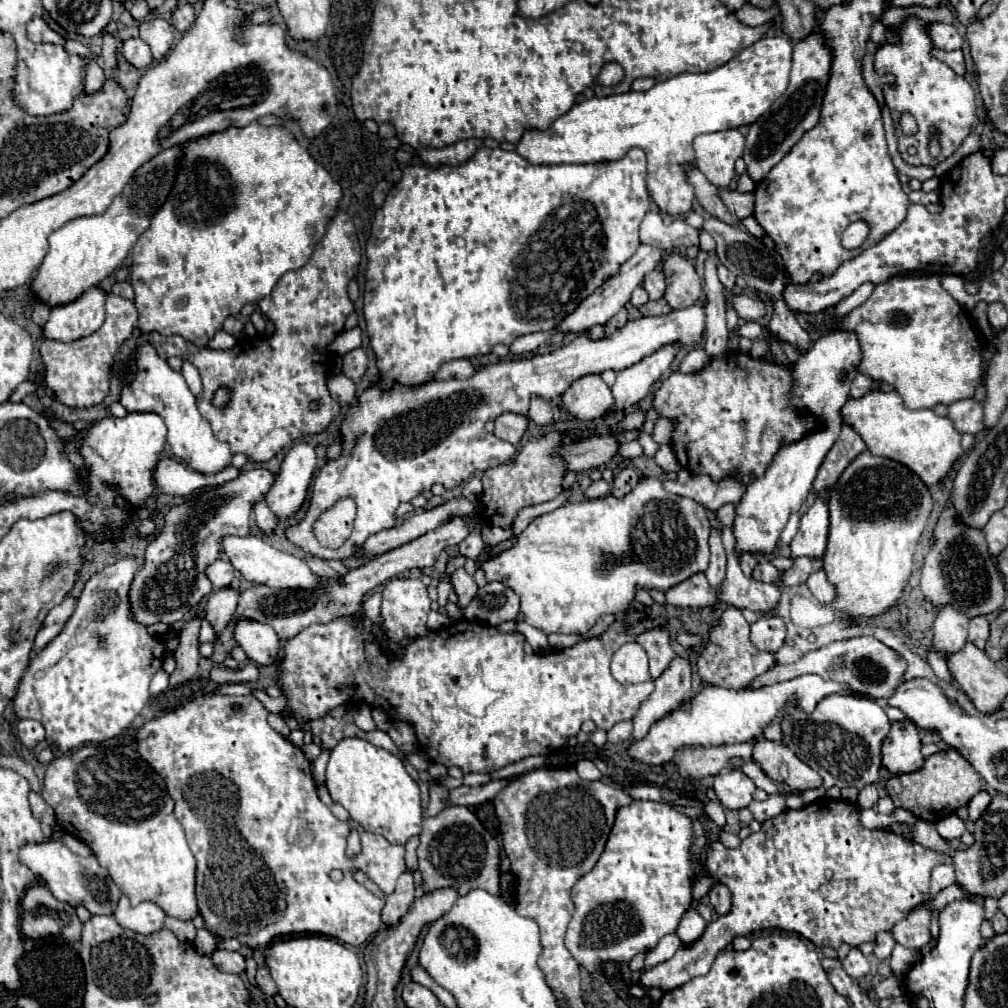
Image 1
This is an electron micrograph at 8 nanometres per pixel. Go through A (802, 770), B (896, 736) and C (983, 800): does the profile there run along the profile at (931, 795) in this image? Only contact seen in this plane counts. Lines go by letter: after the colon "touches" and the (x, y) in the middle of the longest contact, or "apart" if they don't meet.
A: apart
B: touches (908, 772)
C: touches (975, 795)

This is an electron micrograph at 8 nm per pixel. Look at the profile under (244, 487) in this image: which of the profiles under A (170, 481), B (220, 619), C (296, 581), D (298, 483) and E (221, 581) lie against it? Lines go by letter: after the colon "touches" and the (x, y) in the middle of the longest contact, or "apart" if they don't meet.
A: touches (216, 484)
B: touches (206, 597)
C: touches (238, 536)
D: touches (271, 486)
E: touches (208, 576)

